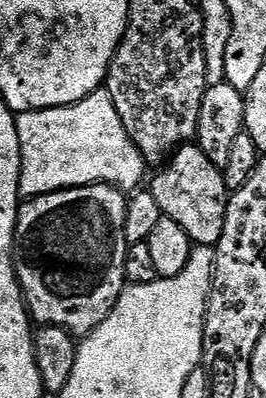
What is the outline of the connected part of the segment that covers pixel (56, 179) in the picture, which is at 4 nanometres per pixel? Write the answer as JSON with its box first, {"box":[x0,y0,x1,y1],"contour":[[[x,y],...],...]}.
{"box":[17,88,147,200],"contour":[[[102,88],[93,94],[89,94],[83,100],[79,100],[70,106],[56,106],[46,110],[28,110],[25,114],[17,114],[17,131],[19,132],[19,148],[21,149],[21,179],[19,188],[21,189],[21,198],[28,200],[38,198],[40,194],[53,194],[57,190],[73,190],[76,186],[96,186],[104,184],[115,186],[122,192],[133,192],[138,189],[141,177],[145,174],[147,163],[145,157],[139,152],[137,145],[127,136],[127,128],[123,128],[123,120],[119,120],[119,112],[115,112],[115,104],[111,100],[108,89]]]}

